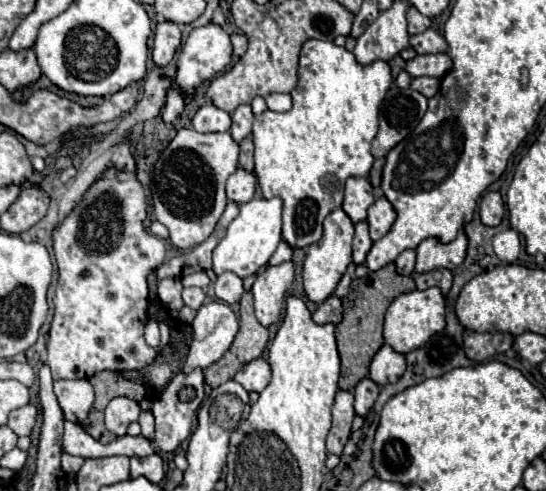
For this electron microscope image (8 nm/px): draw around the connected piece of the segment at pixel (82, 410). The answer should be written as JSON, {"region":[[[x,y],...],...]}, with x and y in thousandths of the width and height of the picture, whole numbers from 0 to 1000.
{"region":[[[103,774],[99,802],[121,855],[150,864],[172,819],[172,790],[161,774]]]}

